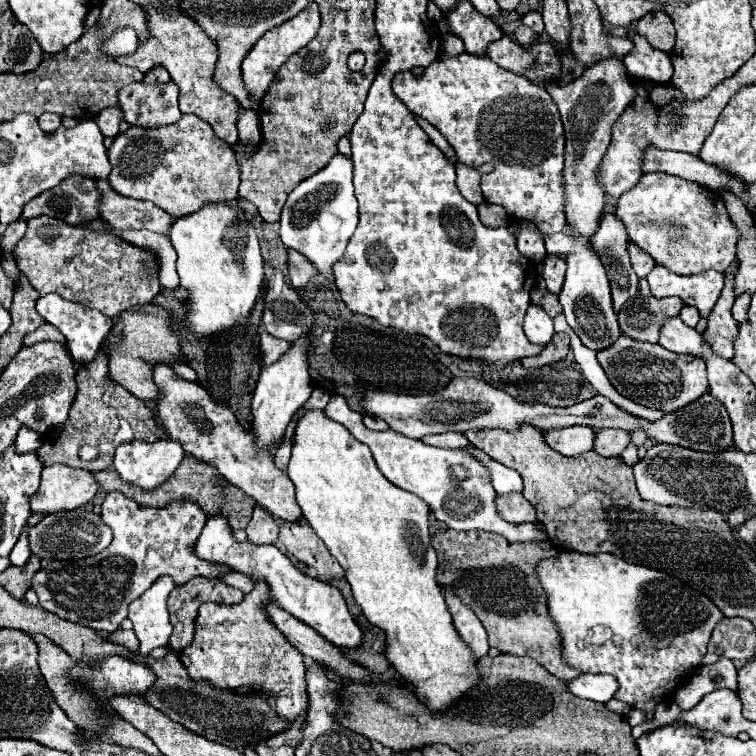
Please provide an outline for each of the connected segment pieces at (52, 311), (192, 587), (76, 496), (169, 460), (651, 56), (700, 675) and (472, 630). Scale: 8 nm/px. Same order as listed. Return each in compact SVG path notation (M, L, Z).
M46 294L46 296L40 296L40 300L36 302L36 310L38 314L54 324L68 340L68 348L70 348L70 354L74 358L76 364L88 364L90 360L94 360L94 356L98 354L98 348L104 340L104 336L108 334L110 326L112 326L112 320L106 318L104 314L100 314L98 310L90 310L82 304L72 304L72 302L66 302L62 296L58 294Z
M194 578L188 580L182 586L176 586L167 600L170 622L174 626L174 632L170 636L168 648L174 652L184 650L194 636L194 618L198 614L198 608L204 602L218 602L218 604L238 604L242 600L244 592L238 588L232 588L220 580L202 580Z
M54 464L42 470L42 482L30 498L30 510L42 514L76 510L88 504L96 492L98 484L90 472Z
M158 440L152 444L146 442L128 442L120 444L114 454L114 470L120 474L120 478L132 486L138 486L142 490L152 490L156 486L162 486L164 480L178 468L178 458L184 456L184 450L174 440Z
M633 32L634 50L624 56L624 65L631 78L650 80L658 84L668 84L672 78L672 62L670 56L662 50L652 48L644 36Z
M726 658L702 666L686 684L682 684L676 690L676 704L680 706L680 710L690 710L702 700L704 694L716 688L736 690L736 666Z
M446 590L446 606L452 614L452 622L454 622L456 632L468 644L468 648L472 648L474 656L476 658L486 656L490 646L488 646L486 630L484 630L482 622L478 620L478 616L468 606L464 606L452 590Z

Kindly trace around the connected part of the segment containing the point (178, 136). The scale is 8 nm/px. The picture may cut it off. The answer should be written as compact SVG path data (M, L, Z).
M182 114L182 118L170 126L158 126L158 128L128 126L126 132L122 132L114 138L112 146L108 148L108 156L110 156L110 164L112 164L108 182L114 192L118 192L120 196L126 196L126 198L150 200L156 206L160 206L162 210L166 210L168 214L172 214L174 218L192 214L202 204L208 204L208 202L228 200L228 196L230 196L230 202L238 198L240 170L238 170L238 162L236 162L232 146L226 144L224 140L220 140L214 134L214 130L202 118L198 118L194 114Z

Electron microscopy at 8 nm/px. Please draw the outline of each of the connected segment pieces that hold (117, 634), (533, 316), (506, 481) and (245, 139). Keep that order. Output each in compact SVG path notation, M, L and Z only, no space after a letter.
M118 628L118 630L114 630L112 634L108 634L106 638L108 638L110 642L114 642L114 644L124 646L124 648L130 650L130 652L138 651L139 641L132 630L122 630L122 628Z
M530 304L524 316L524 334L532 344L548 344L554 334L552 318L544 308L538 308L538 304Z
M466 446L466 448L462 448L462 450L466 450L470 456L478 458L478 460L484 464L484 468L490 472L492 486L494 486L494 490L496 490L498 494L522 492L522 478L520 478L520 474L518 474L516 470L512 470L512 468L496 462L496 460L490 458L486 452L482 452L482 450L474 448L474 446Z
M240 106L238 114L238 140L246 146L258 146L260 144L260 120L254 110L248 110Z

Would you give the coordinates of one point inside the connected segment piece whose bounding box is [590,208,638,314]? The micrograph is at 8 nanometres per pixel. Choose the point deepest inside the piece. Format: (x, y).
(610, 240)

